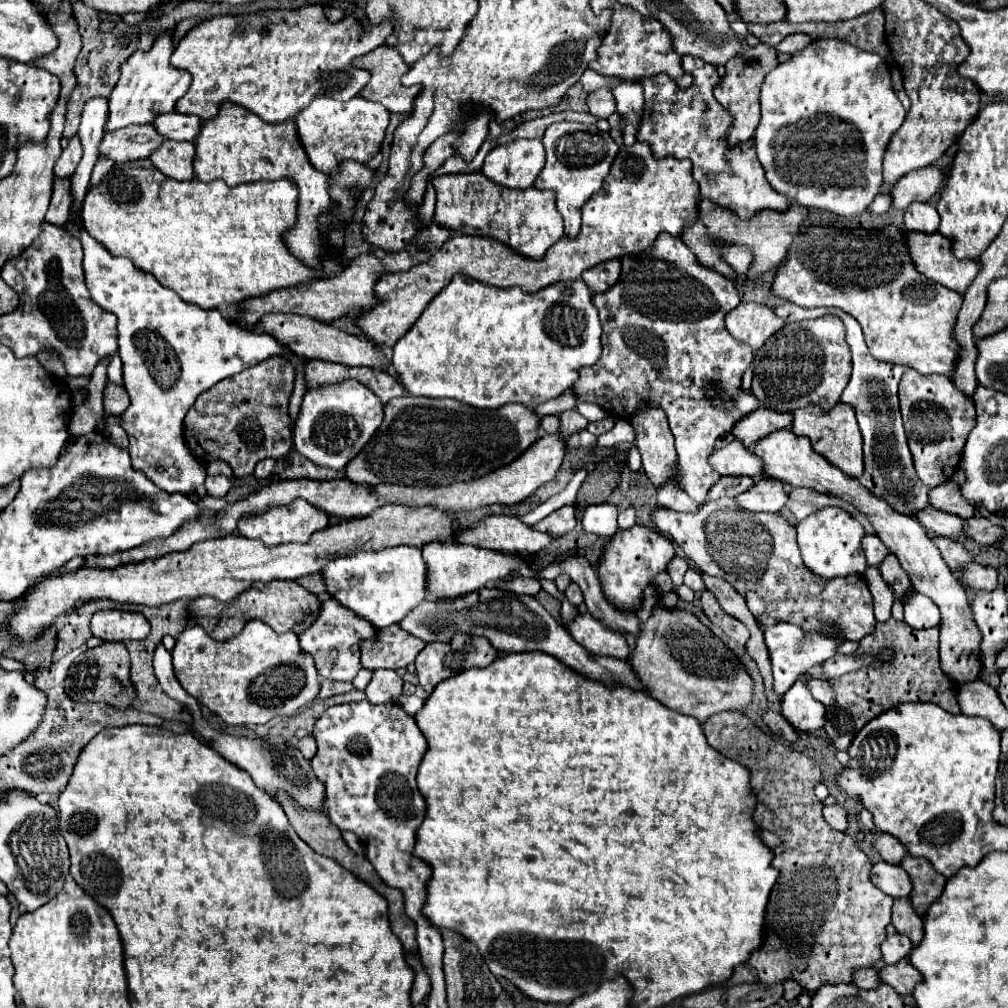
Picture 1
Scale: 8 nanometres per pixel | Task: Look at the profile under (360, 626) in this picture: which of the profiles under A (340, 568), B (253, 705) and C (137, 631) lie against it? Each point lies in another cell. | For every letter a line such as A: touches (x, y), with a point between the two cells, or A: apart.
A: touches (355, 614)
B: touches (310, 655)
C: apart

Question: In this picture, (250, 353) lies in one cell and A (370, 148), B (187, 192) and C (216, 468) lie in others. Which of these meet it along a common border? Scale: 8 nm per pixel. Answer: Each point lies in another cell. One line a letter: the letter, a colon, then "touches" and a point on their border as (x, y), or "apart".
A: apart
B: touches (146, 272)
C: touches (205, 470)

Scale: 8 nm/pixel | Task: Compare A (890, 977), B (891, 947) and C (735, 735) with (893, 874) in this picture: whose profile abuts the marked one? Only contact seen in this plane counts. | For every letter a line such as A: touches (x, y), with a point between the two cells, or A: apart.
A: apart
B: apart
C: touches (876, 885)

